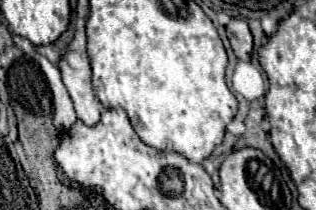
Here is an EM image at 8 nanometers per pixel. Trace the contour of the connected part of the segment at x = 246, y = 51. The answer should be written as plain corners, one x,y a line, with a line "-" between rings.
231,18
231,22
225,26
227,38
231,42
231,48
239,60
251,60
253,50
253,36
249,32
249,26
241,18

